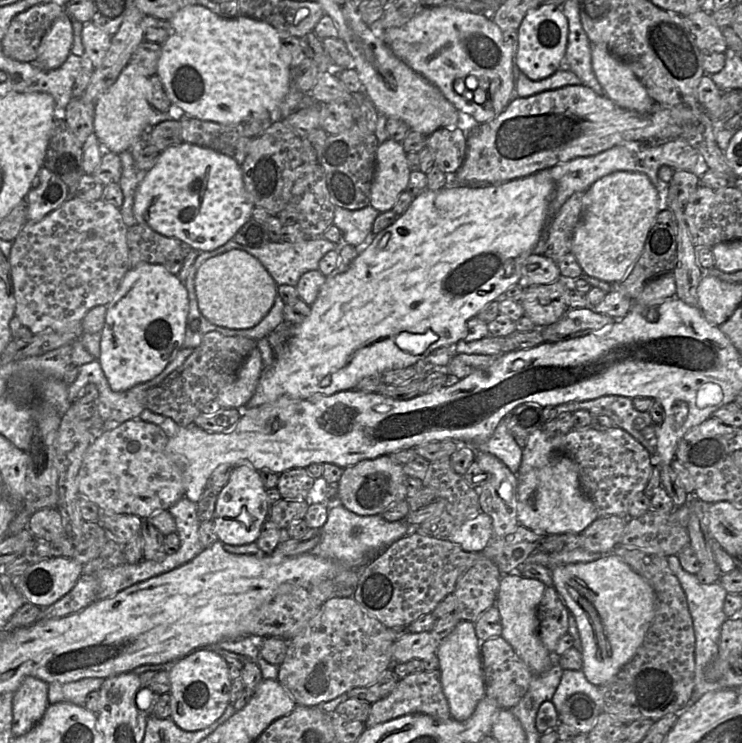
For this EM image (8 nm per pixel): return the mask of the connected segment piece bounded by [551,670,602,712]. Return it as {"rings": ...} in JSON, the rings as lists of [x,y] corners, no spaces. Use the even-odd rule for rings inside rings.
{"rings":[[[564,670],[560,683],[551,699],[559,712],[565,701],[575,693],[588,695],[600,708],[602,703],[600,687],[590,683],[582,670]]]}

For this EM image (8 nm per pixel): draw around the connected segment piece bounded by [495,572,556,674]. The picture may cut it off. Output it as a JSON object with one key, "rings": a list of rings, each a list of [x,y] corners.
{"rings":[[[518,572],[503,575],[495,605],[499,609],[503,637],[534,674],[548,671],[556,662],[553,653],[543,645],[538,632],[537,610],[546,585],[536,579],[521,576]]]}

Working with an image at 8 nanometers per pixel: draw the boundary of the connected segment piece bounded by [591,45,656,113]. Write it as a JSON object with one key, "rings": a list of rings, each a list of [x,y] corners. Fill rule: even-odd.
{"rings":[[[592,45],[591,62],[605,95],[616,105],[639,113],[654,109],[656,103],[632,69],[604,45]]]}

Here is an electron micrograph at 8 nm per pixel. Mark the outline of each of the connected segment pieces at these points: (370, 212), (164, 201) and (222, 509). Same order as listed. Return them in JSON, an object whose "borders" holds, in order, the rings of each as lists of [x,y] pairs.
{"borders":[[[[370,205],[359,210],[336,207],[333,225],[341,231],[342,244],[356,247],[372,237],[372,225],[379,214],[380,212]]],[[[187,142],[169,146],[155,165],[141,174],[133,205],[136,223],[178,239],[198,252],[224,245],[252,217],[254,203],[245,188],[241,166],[210,148]]],[[[244,464],[234,466],[228,482],[219,491],[216,500],[212,521],[218,540],[229,545],[256,542],[268,518],[270,506],[259,471]]]]}

